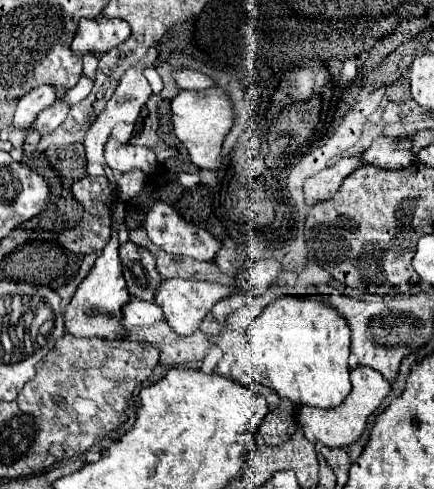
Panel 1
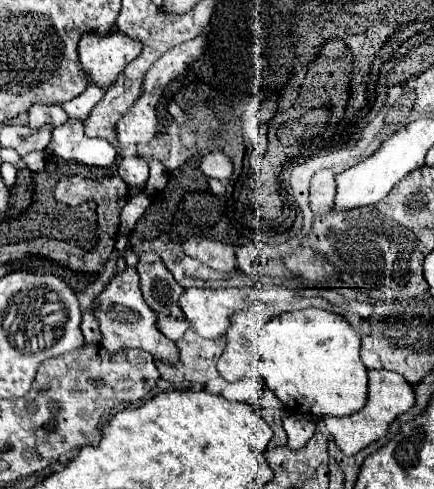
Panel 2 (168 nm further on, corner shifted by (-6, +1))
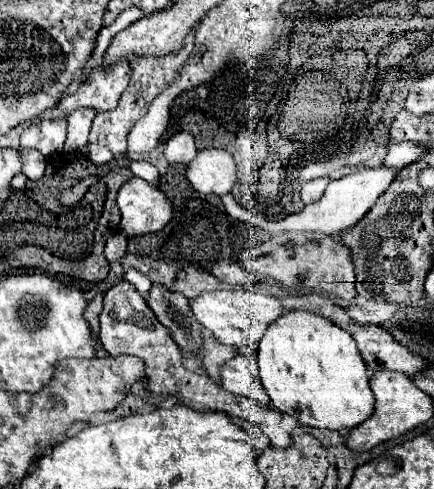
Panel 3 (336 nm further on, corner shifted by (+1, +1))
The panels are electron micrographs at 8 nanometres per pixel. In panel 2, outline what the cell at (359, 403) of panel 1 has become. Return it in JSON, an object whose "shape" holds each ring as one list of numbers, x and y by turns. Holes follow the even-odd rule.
{"shape":[[369,370,369,400,367,406,351,416,343,418,323,418,323,424,327,432,333,436,337,446,345,456,355,456,363,448,367,448,371,442,377,442,383,438,391,426,391,422,405,414,409,408,415,406,415,392,413,386,403,380,401,374,389,372,389,370]]}

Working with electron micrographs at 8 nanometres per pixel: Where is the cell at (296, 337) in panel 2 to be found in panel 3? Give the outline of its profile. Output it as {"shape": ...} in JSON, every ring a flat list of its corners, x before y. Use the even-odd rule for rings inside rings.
{"shape":[[286,312,274,320,258,344,256,354,262,386,274,408,294,416,304,426,350,430,374,410,364,360,352,334,314,312]]}

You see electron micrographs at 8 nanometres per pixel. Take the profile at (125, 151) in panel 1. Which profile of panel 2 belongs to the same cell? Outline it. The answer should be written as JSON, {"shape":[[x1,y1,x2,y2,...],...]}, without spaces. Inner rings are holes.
{"shape":[[127,156,119,164,119,176,125,180,127,188,145,190,145,184,149,178,149,166,139,156]]}

